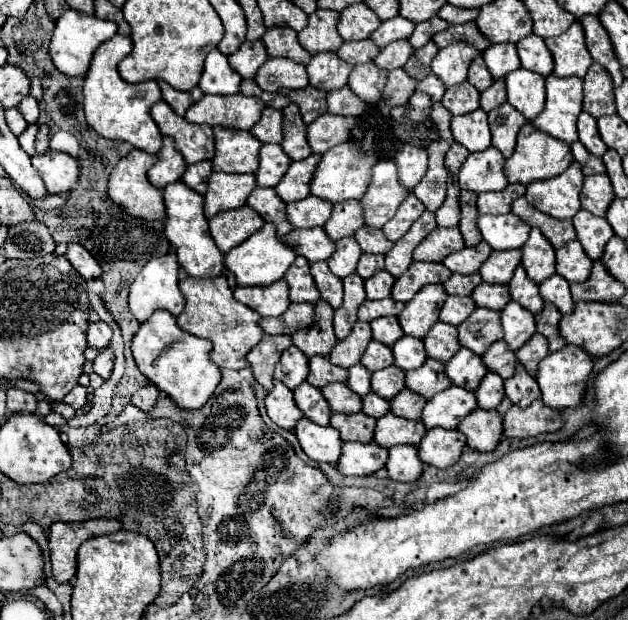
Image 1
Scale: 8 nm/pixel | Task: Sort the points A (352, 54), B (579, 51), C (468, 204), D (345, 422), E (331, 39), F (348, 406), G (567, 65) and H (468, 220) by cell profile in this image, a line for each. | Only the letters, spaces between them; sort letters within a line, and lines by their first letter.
A
B G
C H
D
E
F

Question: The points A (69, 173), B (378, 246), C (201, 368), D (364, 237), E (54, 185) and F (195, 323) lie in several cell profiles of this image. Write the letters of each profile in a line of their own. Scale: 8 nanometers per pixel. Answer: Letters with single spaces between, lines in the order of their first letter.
A E
B D
C
F

